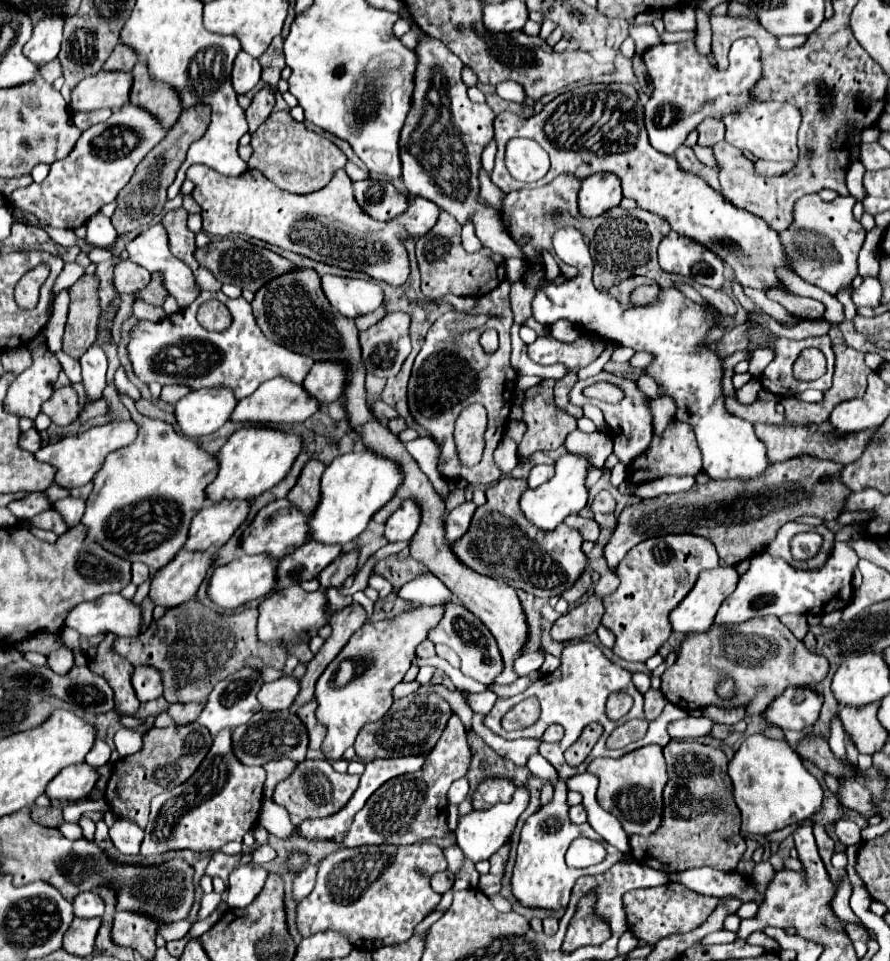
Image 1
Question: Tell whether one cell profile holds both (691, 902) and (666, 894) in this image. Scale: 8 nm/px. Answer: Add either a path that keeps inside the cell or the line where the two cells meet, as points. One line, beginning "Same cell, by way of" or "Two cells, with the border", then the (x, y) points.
Same cell, by way of (678, 897)

